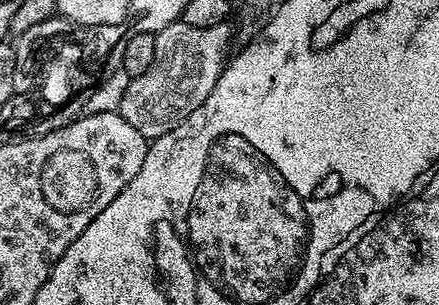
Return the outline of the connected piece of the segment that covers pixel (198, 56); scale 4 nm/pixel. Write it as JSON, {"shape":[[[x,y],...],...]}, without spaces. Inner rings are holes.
{"shape":[[[183,19],[170,23],[170,27],[162,27],[162,31],[155,33],[154,63],[142,71],[142,75],[131,78],[126,87],[126,95],[122,95],[122,103],[118,112],[130,127],[135,127],[142,136],[155,139],[174,131],[190,111],[202,107],[206,95],[214,91],[214,83],[218,83],[220,73],[225,67],[226,56],[224,52],[228,44],[233,44],[234,29],[231,24],[215,25],[214,27],[190,27]]]}

